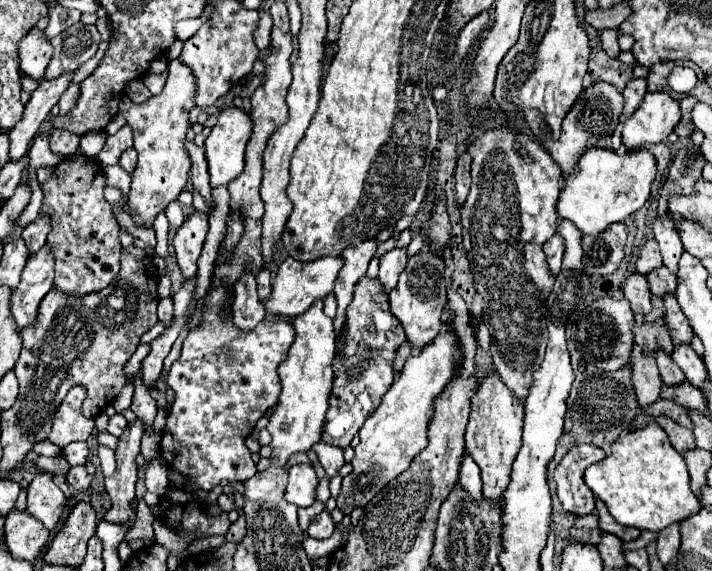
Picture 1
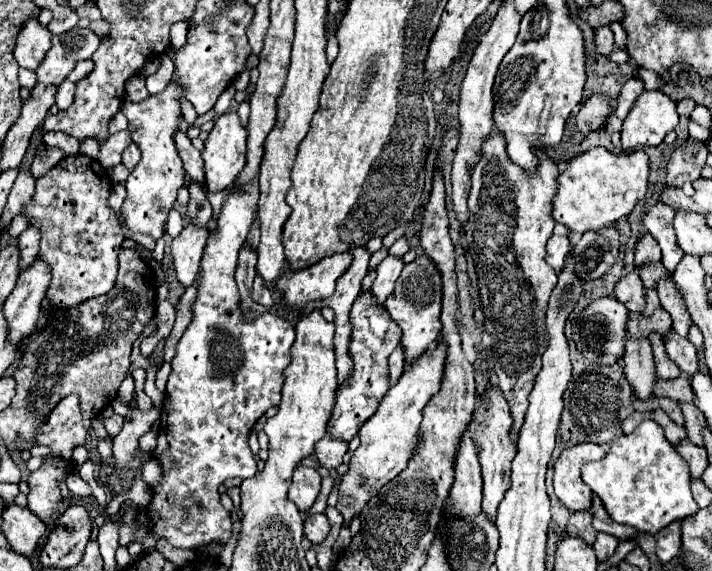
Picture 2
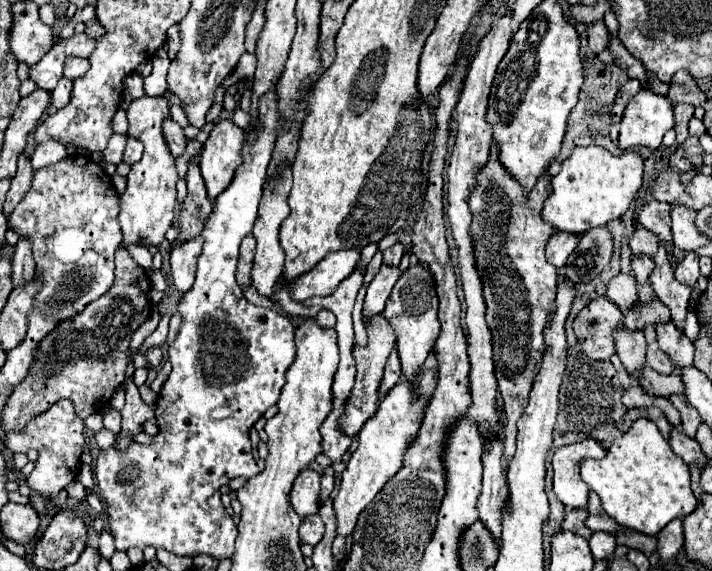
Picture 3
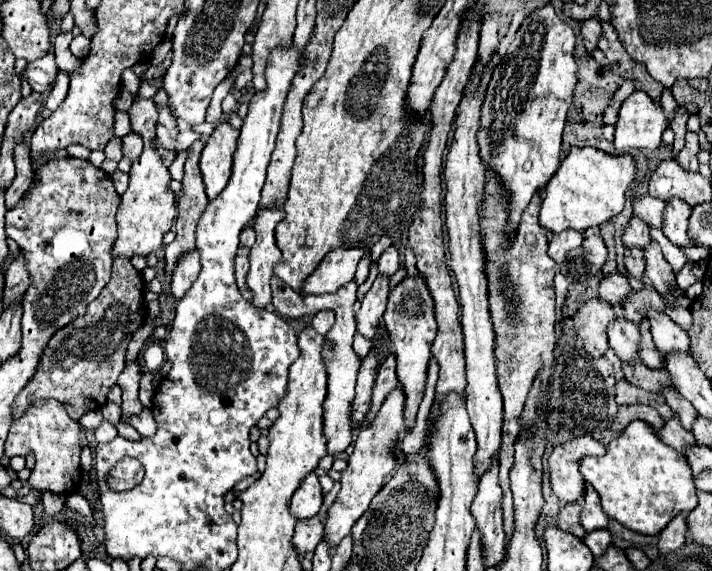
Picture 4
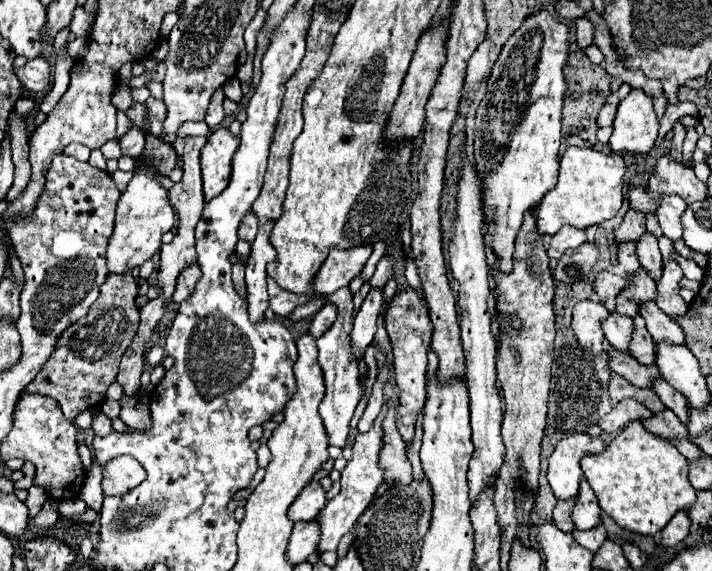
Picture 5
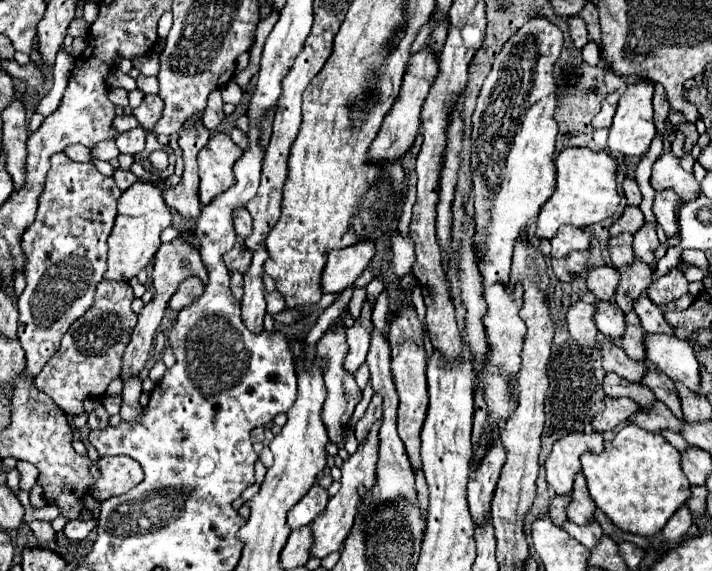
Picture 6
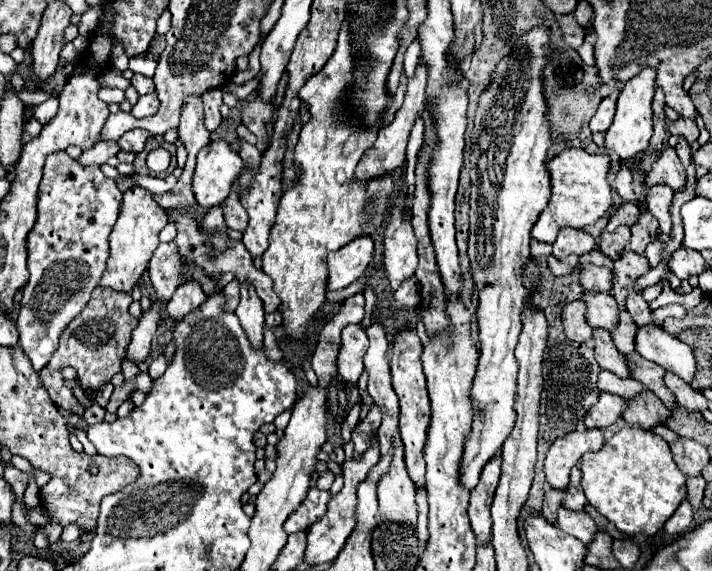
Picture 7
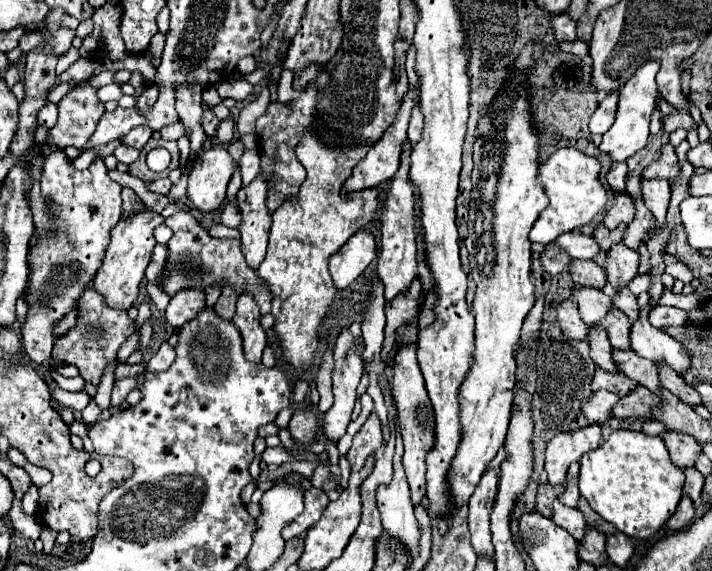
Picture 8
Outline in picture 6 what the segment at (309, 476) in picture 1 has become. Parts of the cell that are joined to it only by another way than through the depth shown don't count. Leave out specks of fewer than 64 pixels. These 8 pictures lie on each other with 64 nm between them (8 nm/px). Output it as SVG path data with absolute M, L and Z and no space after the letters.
M314 484L308 490L308 494L288 512L290 530L296 530L296 528L312 524L312 520L324 512L324 508L328 504L328 498L330 498L328 492L322 486Z

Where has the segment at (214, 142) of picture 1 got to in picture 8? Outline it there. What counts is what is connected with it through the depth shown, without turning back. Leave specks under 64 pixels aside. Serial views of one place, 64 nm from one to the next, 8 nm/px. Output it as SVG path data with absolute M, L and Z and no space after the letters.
M212 144L196 160L188 176L188 200L200 212L214 212L226 198L226 186L232 178L232 158L220 144Z

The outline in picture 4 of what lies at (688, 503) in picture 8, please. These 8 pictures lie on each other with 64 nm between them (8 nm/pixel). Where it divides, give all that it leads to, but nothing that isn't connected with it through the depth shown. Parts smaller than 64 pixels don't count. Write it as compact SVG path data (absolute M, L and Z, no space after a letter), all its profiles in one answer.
M680 514L676 516L672 522L668 522L668 526L660 532L660 540L658 540L658 548L662 554L668 554L672 550L678 550L684 540L686 540L686 518Z

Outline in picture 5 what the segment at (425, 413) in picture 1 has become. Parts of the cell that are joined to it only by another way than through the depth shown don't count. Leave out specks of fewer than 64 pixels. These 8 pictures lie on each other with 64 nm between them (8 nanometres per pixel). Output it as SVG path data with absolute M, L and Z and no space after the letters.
M388 406L382 408L380 416L374 420L374 426L370 432L366 434L358 434L356 436L356 444L352 448L352 460L346 464L346 468L342 470L342 490L340 494L336 494L328 504L326 508L320 512L318 516L318 526L320 526L320 542L318 542L318 552L326 552L326 550L336 550L340 538L344 534L350 532L350 528L356 524L356 520L360 518L360 514L368 508L370 500L374 498L378 486L382 484L382 470L378 466L378 454L380 454L380 448L382 448L382 420L386 416L386 410Z

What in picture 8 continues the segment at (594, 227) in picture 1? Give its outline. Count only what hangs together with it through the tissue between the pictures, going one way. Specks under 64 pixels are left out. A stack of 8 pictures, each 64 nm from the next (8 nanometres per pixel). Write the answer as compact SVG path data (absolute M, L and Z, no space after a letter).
M560 148L556 150L546 162L540 164L538 180L548 196L548 206L540 212L538 220L534 222L530 230L530 242L538 244L550 244L560 234L578 230L580 226L588 224L604 206L606 206L606 190L600 182L600 162L596 158L590 158L576 148Z

